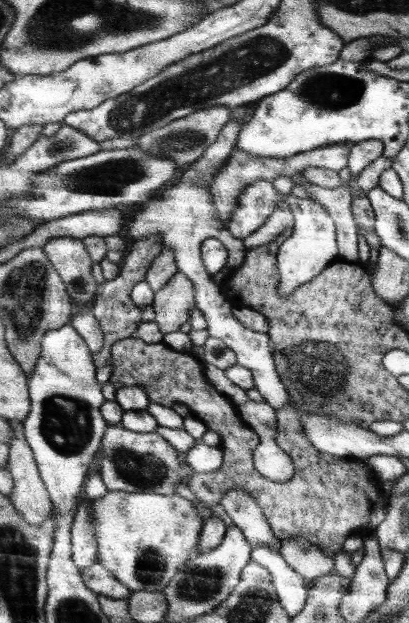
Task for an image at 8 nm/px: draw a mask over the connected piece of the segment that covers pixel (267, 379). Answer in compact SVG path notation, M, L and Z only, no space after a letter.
M175 180L167 185L161 192L146 203L145 209L138 209L133 217L123 227L123 234L131 243L141 240L142 237L158 235L163 248L169 247L176 255L179 272L193 283L193 295L196 297L195 308L203 313L207 321L207 331L211 337L220 339L225 345L236 353L236 364L250 369L255 383L255 390L261 393L273 409L279 410L288 407L287 391L279 379L276 370L274 355L269 347L267 333L253 331L241 325L232 315L232 307L227 304L225 295L220 287L212 281L211 275L206 271L201 259L201 246L208 237L221 239L225 245L233 245L241 257L246 258L248 248L233 237L229 230L220 224L214 201L210 192L210 185L201 182L181 182Z

